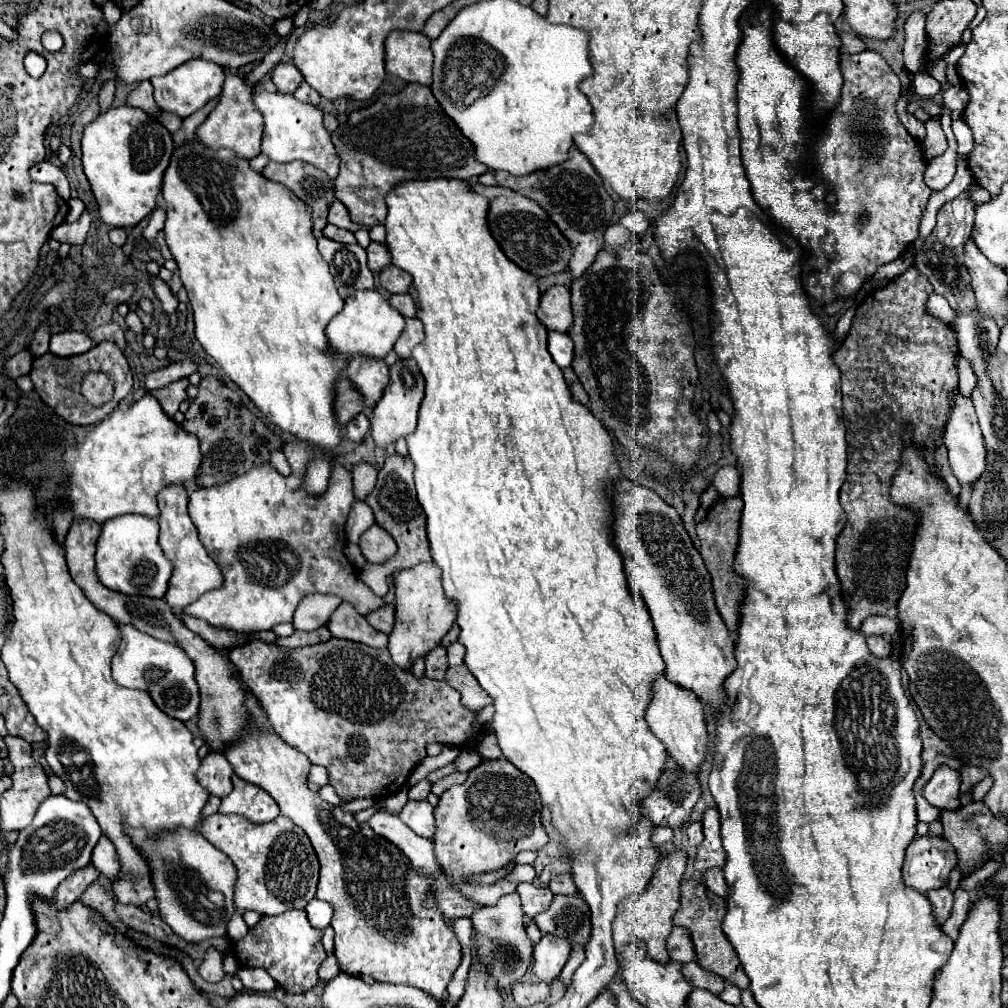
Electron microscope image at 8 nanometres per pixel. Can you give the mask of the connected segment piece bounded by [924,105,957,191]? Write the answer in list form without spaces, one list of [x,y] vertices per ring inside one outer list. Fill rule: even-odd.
[[[943,105],[943,110],[940,122],[947,138],[948,149],[944,155],[930,159],[926,163],[926,173],[924,173],[926,185],[934,191],[944,189],[954,179],[954,173],[956,173],[957,142],[951,129],[951,110],[945,105]]]

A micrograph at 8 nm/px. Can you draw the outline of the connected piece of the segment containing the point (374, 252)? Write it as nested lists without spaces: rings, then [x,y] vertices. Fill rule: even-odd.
[[[370,243],[366,251],[368,251],[368,267],[372,273],[380,273],[386,265],[390,265],[390,253],[386,245]]]

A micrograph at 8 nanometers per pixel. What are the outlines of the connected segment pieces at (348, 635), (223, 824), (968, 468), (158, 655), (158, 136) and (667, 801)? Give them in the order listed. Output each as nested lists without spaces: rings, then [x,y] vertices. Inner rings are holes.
[[[348,601],[340,603],[340,607],[332,613],[332,617],[328,621],[328,629],[334,637],[360,641],[368,647],[378,647],[380,649],[380,647],[388,645],[388,635],[370,627],[366,617],[360,615]]]
[[[210,815],[204,819],[200,833],[222,853],[226,853],[232,863],[238,869],[238,881],[236,881],[236,891],[234,891],[234,903],[240,911],[256,911],[260,915],[280,915],[284,911],[290,909],[304,909],[308,905],[308,901],[314,899],[316,893],[316,885],[318,885],[318,857],[316,851],[308,839],[308,835],[294,825],[288,817],[278,815],[274,821],[270,823],[250,823],[244,817],[238,815]]]
[[[962,395],[956,397],[954,409],[948,417],[944,443],[948,447],[948,459],[950,459],[952,473],[956,475],[960,485],[972,487],[980,479],[980,475],[986,471],[986,447],[984,447],[984,439],[982,439],[982,431],[980,431],[976,413],[974,413],[974,405],[968,399],[964,399]]]
[[[120,625],[120,633],[122,633],[122,643],[118,647],[118,653],[114,655],[114,665],[112,665],[114,681],[130,689],[148,691],[154,703],[166,715],[178,721],[188,721],[194,715],[198,715],[200,691],[194,679],[192,659],[188,659],[184,651],[180,651],[180,647],[148,637],[146,633],[138,631],[132,625]]]
[[[110,107],[88,123],[82,135],[82,163],[102,221],[112,227],[134,227],[150,215],[172,153],[172,135],[142,109]]]
[[[666,761],[666,769],[658,779],[654,791],[642,801],[640,813],[648,815],[654,825],[668,825],[678,829],[690,819],[690,811],[700,797],[698,775],[680,771],[674,761]]]

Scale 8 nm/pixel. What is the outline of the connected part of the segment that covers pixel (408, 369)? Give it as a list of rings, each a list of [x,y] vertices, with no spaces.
[[[412,357],[398,359],[390,367],[390,383],[386,385],[380,401],[374,405],[374,409],[368,411],[370,433],[372,433],[376,447],[388,447],[388,445],[396,443],[400,437],[406,437],[416,431],[422,399],[424,399],[424,379],[422,379],[422,373],[420,373],[416,361]]]

